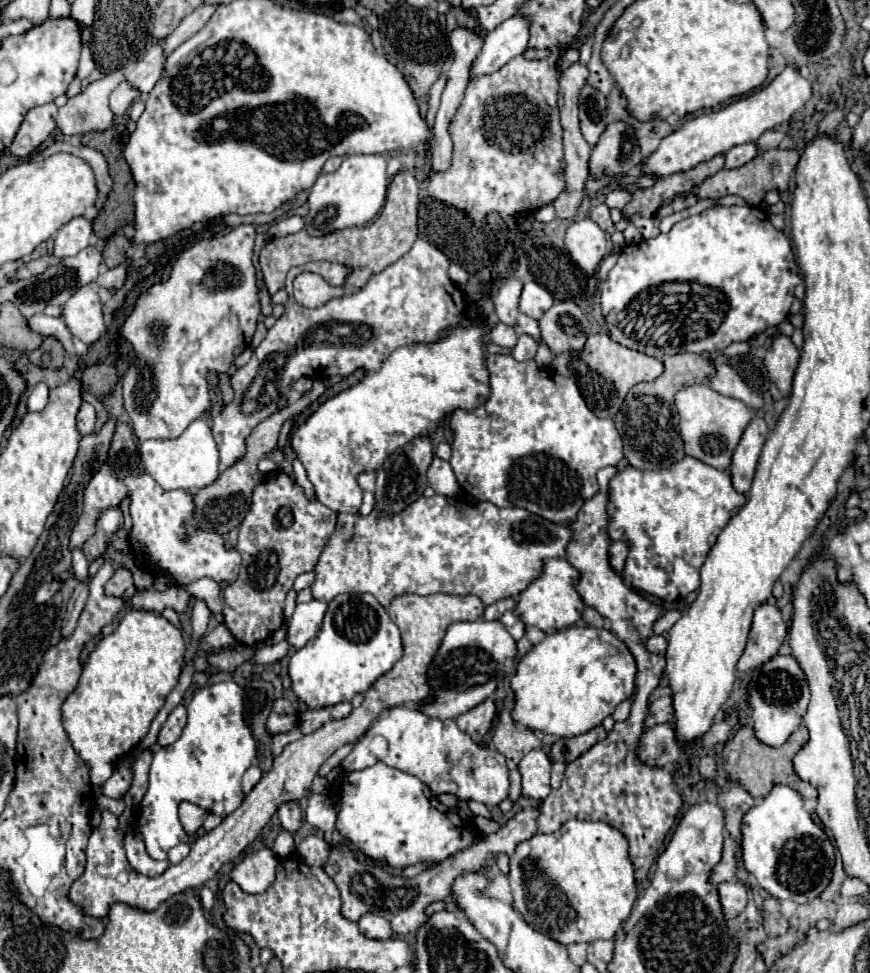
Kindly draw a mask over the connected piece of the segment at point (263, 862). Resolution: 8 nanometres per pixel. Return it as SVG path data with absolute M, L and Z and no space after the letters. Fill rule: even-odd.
M261 848L259 852L253 852L245 856L241 862L237 862L229 872L229 878L235 884L239 884L245 892L261 894L273 884L275 868L277 868L275 854L269 848Z

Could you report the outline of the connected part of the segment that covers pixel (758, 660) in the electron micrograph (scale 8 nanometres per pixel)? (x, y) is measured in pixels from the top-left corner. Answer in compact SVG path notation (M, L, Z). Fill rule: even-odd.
M767 602L761 604L755 610L755 622L749 632L749 642L743 656L737 662L737 670L745 672L769 662L777 654L785 634L787 626L781 618L779 608Z

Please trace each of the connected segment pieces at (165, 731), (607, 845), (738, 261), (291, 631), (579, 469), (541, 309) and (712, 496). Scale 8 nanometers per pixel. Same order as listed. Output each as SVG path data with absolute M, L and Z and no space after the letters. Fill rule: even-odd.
M179 704L167 718L167 722L163 724L161 732L159 732L159 738L157 738L157 744L159 746L169 746L173 744L175 740L179 740L183 728L187 724L187 708L183 704Z
M567 820L553 834L535 834L511 856L509 884L515 910L537 932L563 946L613 938L637 898L627 838L605 822Z
M713 206L713 208L703 210L701 214L693 214L689 218L679 220L667 234L659 234L657 238L649 238L649 240L643 240L639 244L625 246L625 250L619 254L617 264L611 268L609 276L599 284L599 292L601 292L601 310L603 310L603 316L605 316L607 328L609 328L609 336L625 348L643 352L643 354L653 356L657 360L663 360L665 356L673 356L673 354L679 354L679 352L695 352L695 354L721 352L733 342L751 340L753 336L765 332L767 328L781 324L789 314L789 308L791 308L791 302L793 302L793 290L799 282L801 282L801 276L799 276L799 266L795 262L791 242L787 240L787 236L781 230L773 228L773 224L769 222L767 214L761 208L753 208L753 206ZM651 314L655 314L655 322L653 322L651 328L645 330L645 318L649 318Z
M311 600L307 604L297 604L295 614L287 628L287 642L297 650L303 648L319 630L321 620L325 616L327 604L319 600Z
M487 354L485 358L485 366L489 370L489 388L491 388L491 396L475 410L467 412L467 410L457 410L451 414L451 430L453 430L453 444L451 444L451 468L457 476L457 482L459 486L469 492L471 496L475 496L477 500L481 502L491 502L499 508L505 508L505 506L511 506L511 508L525 508L545 520L551 520L555 524L561 524L561 526L571 526L573 520L577 518L577 510L583 506L585 502L585 496L591 498L599 492L599 484L597 484L597 478L595 478L595 472L599 468L605 468L605 466L617 466L617 462L623 458L623 442L621 442L621 436L619 432L615 430L615 424L611 418L597 418L593 416L593 412L587 408L587 404L583 402L581 394L579 394L579 388L573 384L573 380L569 380L567 376L561 376L561 374L555 374L551 368L539 368L535 364L535 360L525 360L525 362L517 362L511 354Z
M537 282L523 284L521 302L519 302L519 308L523 314L539 320L551 308L551 304L553 304L553 296L549 294L549 290L539 286Z
M685 456L683 460L679 460L677 464L671 464L669 468L663 468L661 472L641 472L639 468L633 468L633 466L627 466L623 472L617 472L611 482L609 482L609 488L607 488L607 518L609 518L609 526L607 526L607 532L609 532L609 538L611 540L623 540L629 548L629 554L627 554L627 560L625 560L625 568L621 572L621 578L627 586L633 586L635 590L643 590L647 594L653 594L657 598L661 598L663 602L673 602L677 598L683 598L687 596L689 592L697 590L699 588L699 570L711 550L711 546L715 544L717 536L721 534L721 530L725 528L725 524L729 522L729 518L735 514L735 510L739 510L741 506L745 504L745 496L739 494L733 484L731 484L731 476L727 472L721 472L693 456Z

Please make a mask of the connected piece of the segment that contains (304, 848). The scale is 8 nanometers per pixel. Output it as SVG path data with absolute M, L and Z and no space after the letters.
M313 834L301 842L301 850L297 850L297 854L309 866L323 866L327 862L327 856L329 856L329 846L319 834Z

